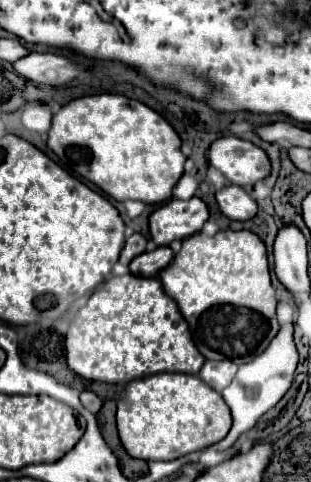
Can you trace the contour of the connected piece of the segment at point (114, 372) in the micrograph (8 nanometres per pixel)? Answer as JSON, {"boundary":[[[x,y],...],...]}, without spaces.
{"boundary":[[[113,276],[79,308],[67,340],[69,368],[87,380],[109,384],[131,382],[157,372],[197,374],[205,358],[191,340],[189,326],[177,304],[165,296],[159,278]]]}

